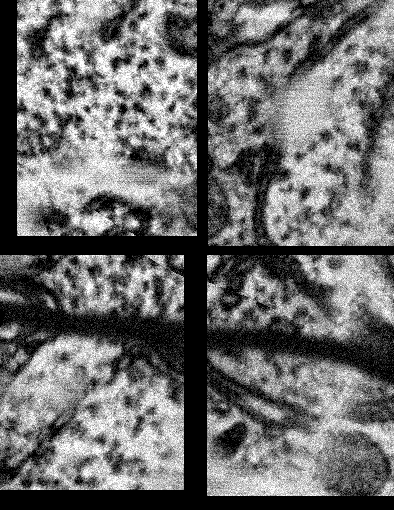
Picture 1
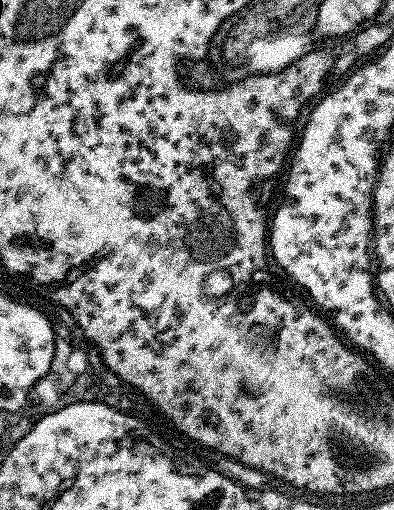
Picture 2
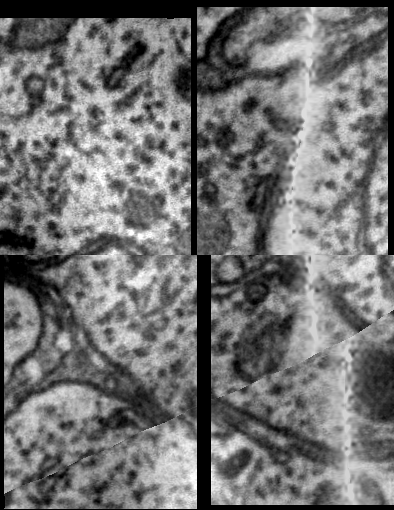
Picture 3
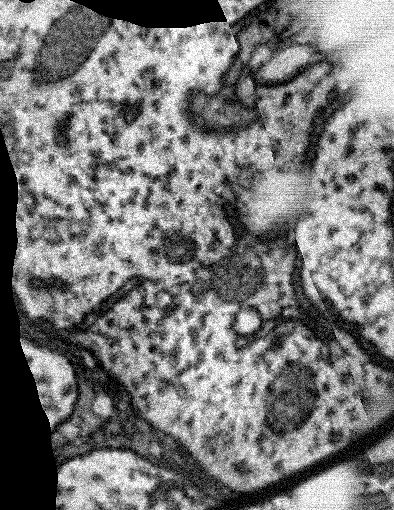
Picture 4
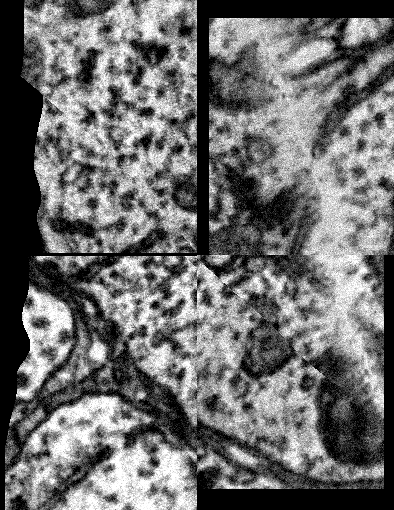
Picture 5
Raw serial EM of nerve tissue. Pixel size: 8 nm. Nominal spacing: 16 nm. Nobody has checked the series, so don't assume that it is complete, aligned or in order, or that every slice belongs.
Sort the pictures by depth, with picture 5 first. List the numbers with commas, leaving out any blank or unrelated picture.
5, 4, 1, 2, 3

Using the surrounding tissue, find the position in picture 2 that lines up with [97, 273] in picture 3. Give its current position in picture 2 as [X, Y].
[108, 293]

